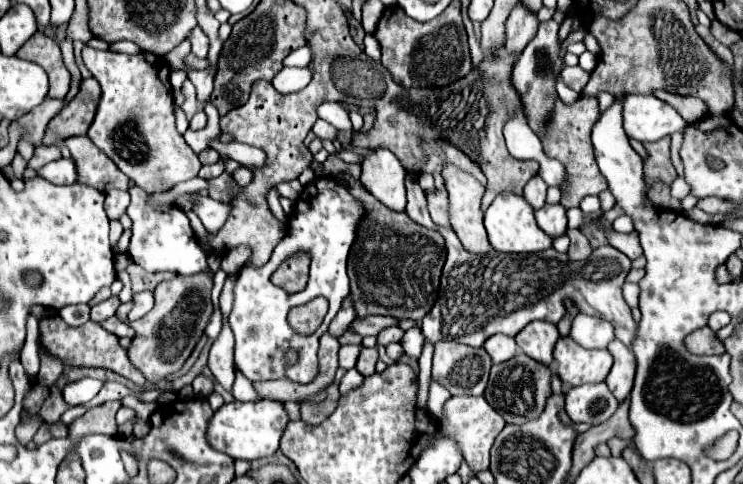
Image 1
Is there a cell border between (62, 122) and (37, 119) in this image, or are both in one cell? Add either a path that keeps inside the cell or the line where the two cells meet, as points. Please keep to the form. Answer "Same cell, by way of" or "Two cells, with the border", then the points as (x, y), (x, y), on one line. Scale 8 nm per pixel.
Two cells, with the border (42, 144), (49, 121), (64, 107)

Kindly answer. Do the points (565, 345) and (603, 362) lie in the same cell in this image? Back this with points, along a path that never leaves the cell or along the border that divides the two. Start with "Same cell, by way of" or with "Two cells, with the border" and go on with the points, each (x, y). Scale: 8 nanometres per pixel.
Same cell, by way of (580, 363)

